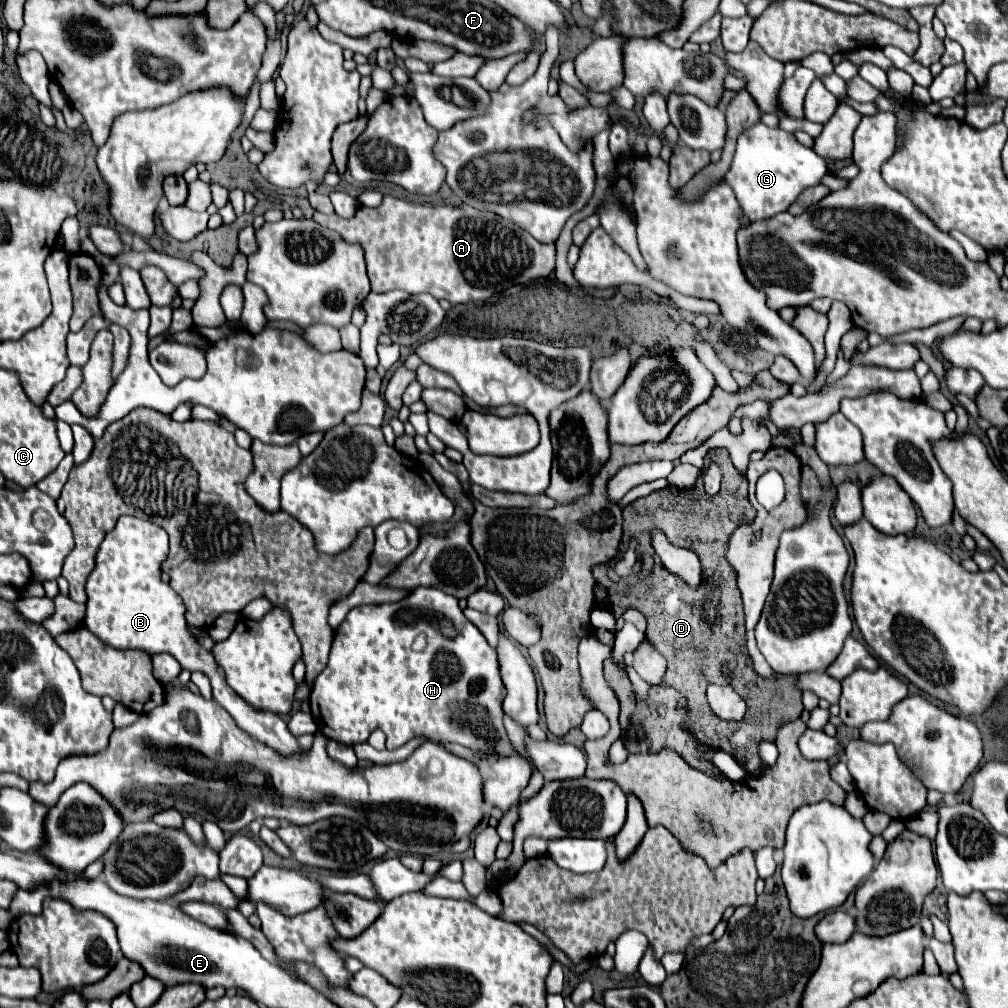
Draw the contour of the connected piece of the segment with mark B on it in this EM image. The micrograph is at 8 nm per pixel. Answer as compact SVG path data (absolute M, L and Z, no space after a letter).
M133 516L119 518L117 526L101 542L95 568L85 584L87 610L83 628L113 648L137 648L149 652L151 656L159 652L175 656L183 668L191 672L199 670L209 676L213 686L213 700L233 716L241 730L281 754L293 754L301 750L279 714L259 710L247 704L247 700L243 700L239 694L231 692L231 686L225 680L225 672L219 668L213 654L203 650L193 638L185 620L185 604L181 596L161 580L161 566L167 560L167 552L167 532L163 528Z

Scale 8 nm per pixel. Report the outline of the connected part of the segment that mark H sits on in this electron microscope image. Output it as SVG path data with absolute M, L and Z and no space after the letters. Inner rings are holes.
M415 588L407 598L383 606L351 608L335 630L329 662L315 678L309 704L319 730L335 742L357 744L369 738L369 732L381 728L387 734L387 750L399 748L415 736L461 744L485 756L519 756L503 726L503 680L499 672L497 648L489 646L485 636L463 616L457 598L437 588ZM417 636L425 638L421 650L413 650Z

